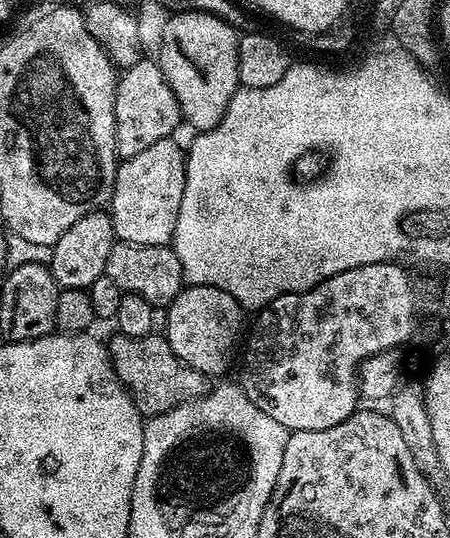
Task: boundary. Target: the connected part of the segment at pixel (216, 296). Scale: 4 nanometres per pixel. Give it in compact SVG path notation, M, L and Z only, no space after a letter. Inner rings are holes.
M188 285L179 291L165 314L167 320L163 335L174 354L183 362L202 374L214 376L223 373L234 356L236 359L244 333L245 310L227 292L209 285Z

